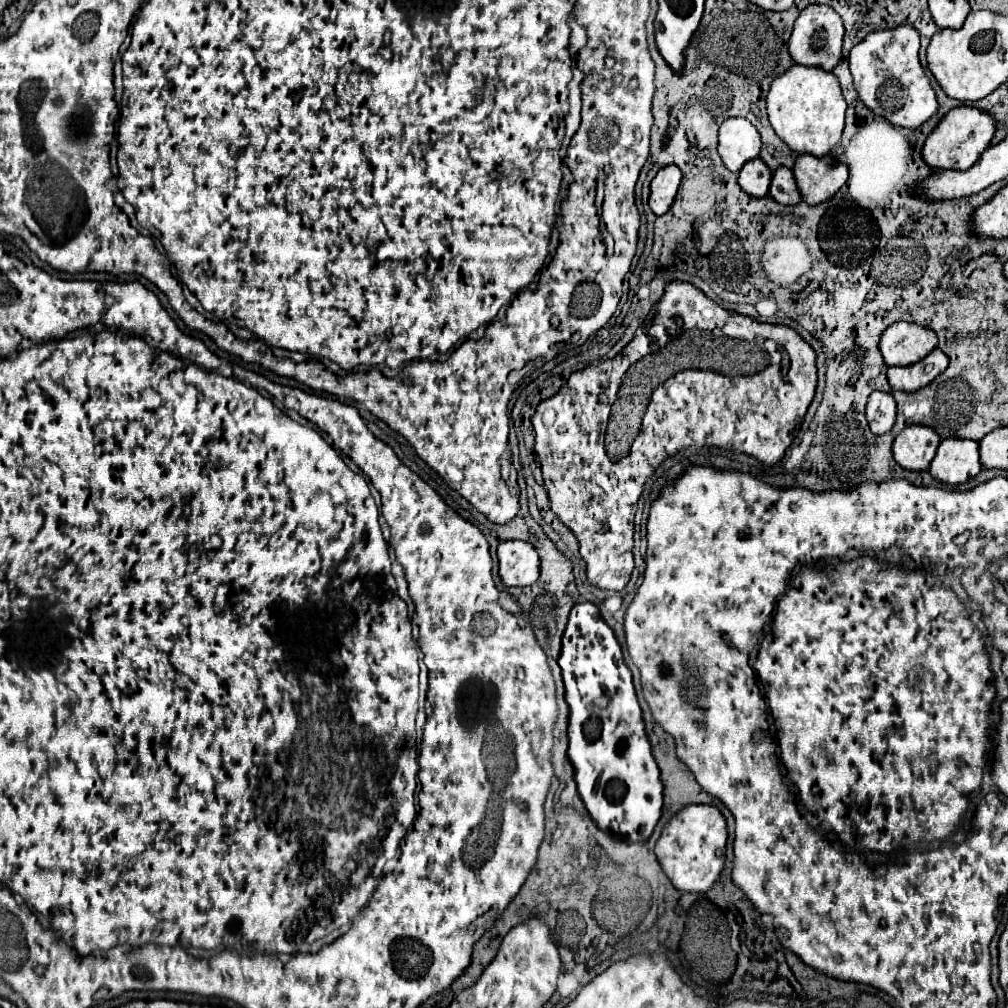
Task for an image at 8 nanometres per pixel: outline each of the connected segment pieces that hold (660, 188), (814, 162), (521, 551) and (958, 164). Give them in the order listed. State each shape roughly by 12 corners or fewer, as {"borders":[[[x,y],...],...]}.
{"borders":[[[662,167],[652,179],[648,205],[664,215],[676,197],[682,173]],[[800,155],[792,171],[802,201],[832,199],[848,169],[830,155]],[[500,541],[500,581],[526,587],[540,559],[526,541]],[[976,107],[944,115],[924,143],[932,169],[970,169],[996,133]]]}

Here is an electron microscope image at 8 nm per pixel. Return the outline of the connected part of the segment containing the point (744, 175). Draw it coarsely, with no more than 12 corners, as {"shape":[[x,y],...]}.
{"shape":[[762,159],[744,163],[738,185],[750,197],[768,195],[772,171]]}

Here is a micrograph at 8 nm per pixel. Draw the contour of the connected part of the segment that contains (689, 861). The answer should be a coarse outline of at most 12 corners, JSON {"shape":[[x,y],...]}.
{"shape":[[688,805],[656,843],[676,889],[706,893],[724,869],[726,819]]}

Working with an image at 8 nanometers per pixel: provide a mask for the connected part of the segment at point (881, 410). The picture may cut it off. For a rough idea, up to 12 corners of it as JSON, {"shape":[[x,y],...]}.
{"shape":[[874,391],[866,419],[874,435],[888,433],[896,423],[896,401]]}

